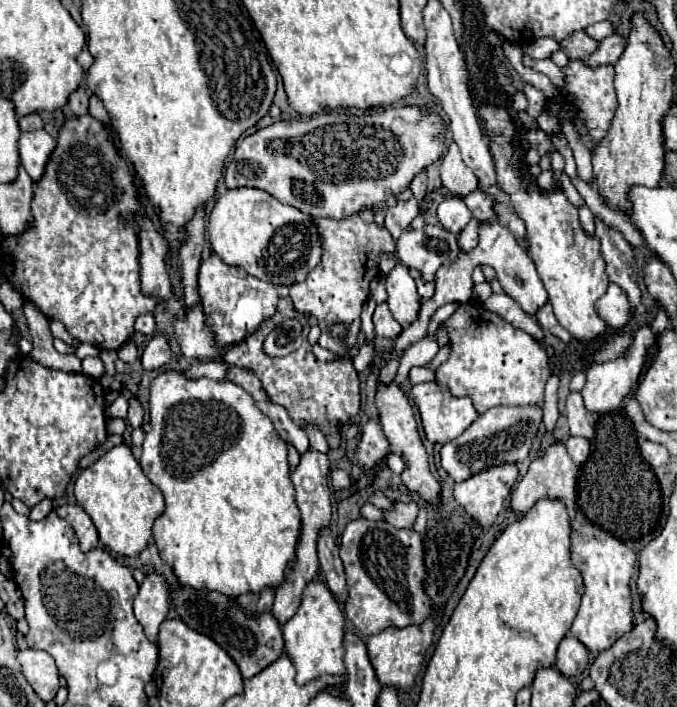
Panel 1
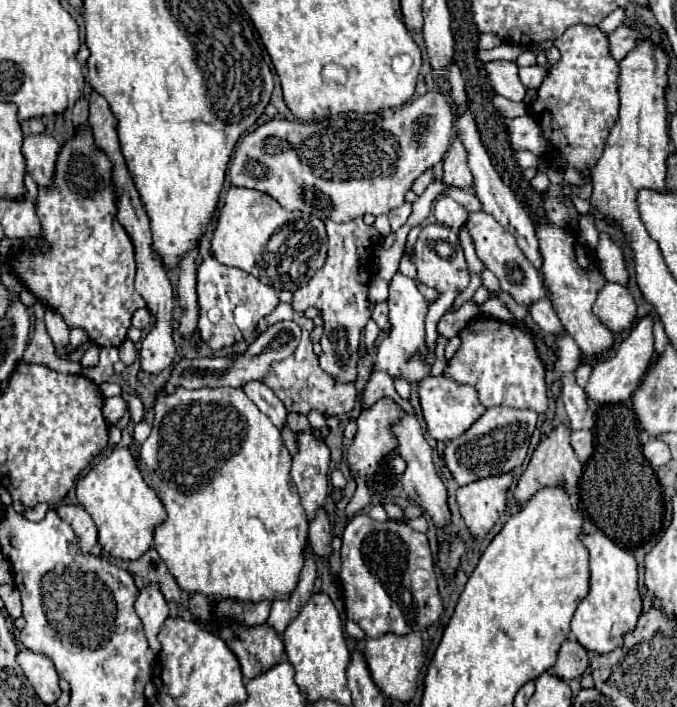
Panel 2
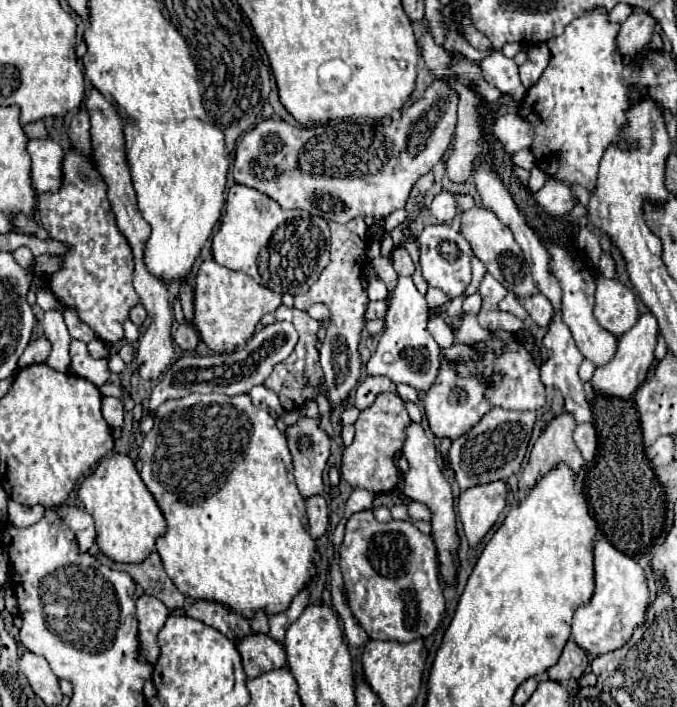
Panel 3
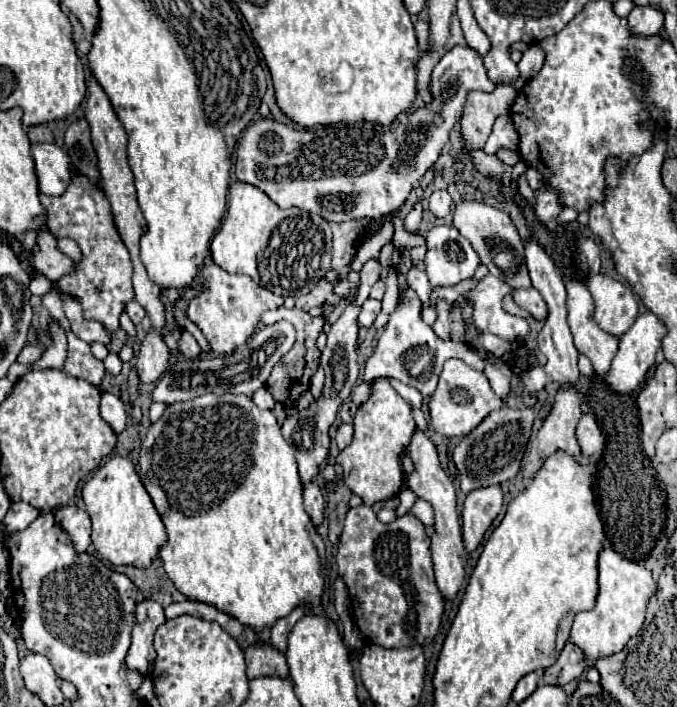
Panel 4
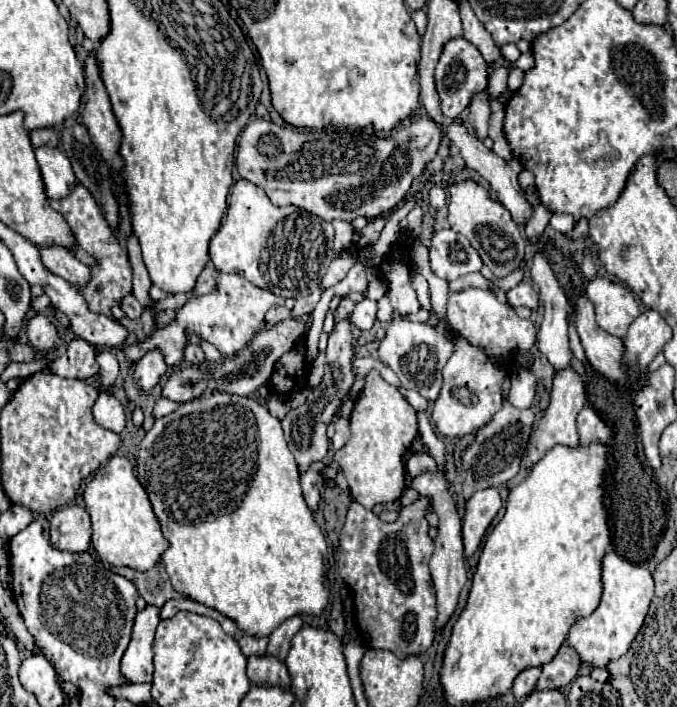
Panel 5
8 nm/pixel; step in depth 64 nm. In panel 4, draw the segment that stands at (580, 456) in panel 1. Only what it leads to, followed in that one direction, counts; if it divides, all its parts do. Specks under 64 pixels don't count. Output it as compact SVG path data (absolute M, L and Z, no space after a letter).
M588 412L580 418L578 428L576 428L576 436L578 436L578 444L580 444L584 456L600 456L602 454L606 438L604 438L594 414Z

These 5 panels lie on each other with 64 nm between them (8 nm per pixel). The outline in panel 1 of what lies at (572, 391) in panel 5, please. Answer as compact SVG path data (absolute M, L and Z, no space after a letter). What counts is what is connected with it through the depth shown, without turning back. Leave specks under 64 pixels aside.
M554 442L550 444L542 454L538 454L536 460L532 460L528 472L524 474L524 478L518 482L518 486L512 492L512 510L518 514L528 512L528 508L532 508L532 504L540 498L560 498L566 502L568 510L570 510L570 518L574 518L574 500L576 500L576 476L578 476L578 466L572 462L566 446L562 442Z

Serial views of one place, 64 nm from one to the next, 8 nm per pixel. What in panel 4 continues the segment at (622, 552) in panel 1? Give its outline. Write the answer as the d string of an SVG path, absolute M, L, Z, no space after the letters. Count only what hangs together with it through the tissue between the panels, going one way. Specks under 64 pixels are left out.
M604 548L600 552L598 568L600 592L596 598L596 606L590 612L576 614L570 632L570 642L574 642L584 652L584 656L592 660L612 656L626 648L628 640L642 628L648 600L656 592L652 574L642 564L622 558L612 548Z

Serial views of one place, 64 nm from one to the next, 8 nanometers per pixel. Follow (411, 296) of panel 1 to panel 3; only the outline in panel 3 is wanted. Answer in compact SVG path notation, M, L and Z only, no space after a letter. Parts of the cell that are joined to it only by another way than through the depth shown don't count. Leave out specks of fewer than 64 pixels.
M398 278L398 286L394 290L392 306L386 312L386 326L378 340L374 356L370 356L366 364L368 376L386 376L392 382L402 382L418 392L426 392L440 370L440 362L446 360L478 360L478 352L466 344L452 344L450 348L440 348L432 334L426 328L428 324L428 304L426 298L416 290L412 278Z

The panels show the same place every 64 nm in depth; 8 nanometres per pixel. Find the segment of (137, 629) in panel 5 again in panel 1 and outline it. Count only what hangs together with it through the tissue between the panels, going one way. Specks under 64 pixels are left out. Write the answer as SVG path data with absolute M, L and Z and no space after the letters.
M160 574L146 576L138 596L134 598L136 620L144 626L144 632L152 644L158 644L158 626L168 616L168 600L170 594L166 588L166 580Z

